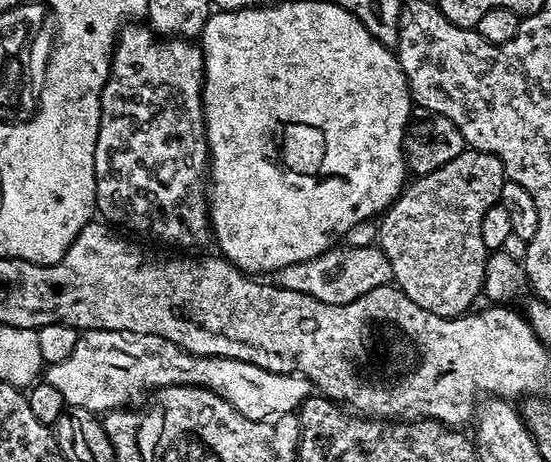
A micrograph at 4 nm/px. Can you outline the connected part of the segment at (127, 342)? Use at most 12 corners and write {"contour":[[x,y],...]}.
{"contour":[[86,330],[45,380],[106,415],[196,385],[254,421],[313,393],[297,372],[198,357],[161,335]]}

